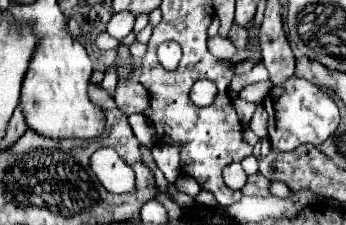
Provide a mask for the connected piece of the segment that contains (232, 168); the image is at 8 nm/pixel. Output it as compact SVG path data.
M230 164L228 168L224 168L224 182L232 190L240 190L246 184L246 178L248 176L240 164Z

